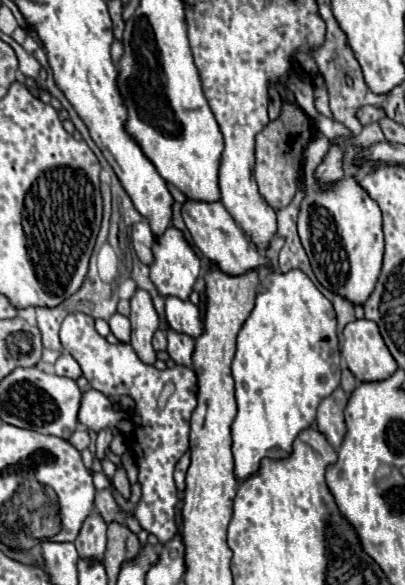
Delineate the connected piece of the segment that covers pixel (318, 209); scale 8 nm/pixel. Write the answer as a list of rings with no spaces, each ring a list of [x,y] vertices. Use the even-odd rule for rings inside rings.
[[[306,176],[304,194],[298,214],[298,234],[318,282],[354,304],[364,304],[374,290],[384,254],[382,212],[378,204],[360,188],[354,176],[344,176],[328,184],[326,190],[314,176]]]

